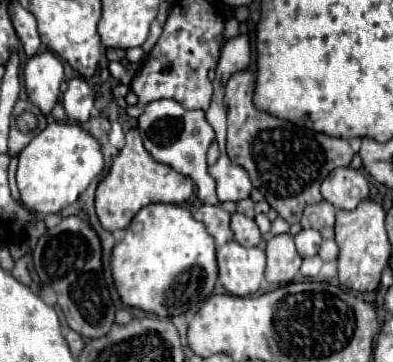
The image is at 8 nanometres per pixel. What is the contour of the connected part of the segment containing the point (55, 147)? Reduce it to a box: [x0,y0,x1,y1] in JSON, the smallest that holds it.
[16,123,104,215]

